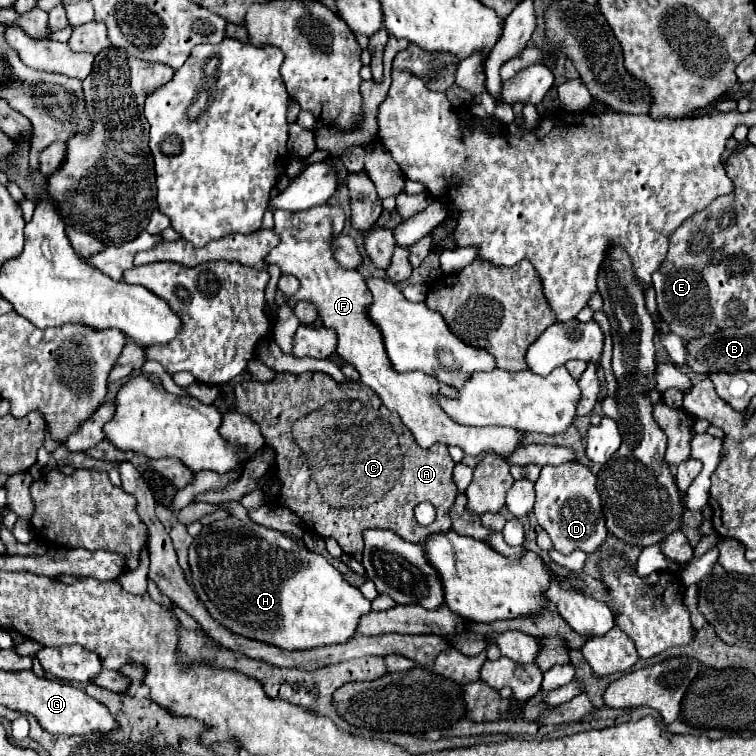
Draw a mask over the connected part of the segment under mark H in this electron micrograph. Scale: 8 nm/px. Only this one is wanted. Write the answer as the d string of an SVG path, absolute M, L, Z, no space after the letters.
M227 516L225 520L217 520L201 528L191 544L189 566L193 572L195 592L217 622L235 634L283 650L311 650L317 646L343 644L357 634L361 616L371 612L371 602L357 586L349 584L325 556L301 548L293 538L279 530L271 530L255 522L243 522L235 516Z

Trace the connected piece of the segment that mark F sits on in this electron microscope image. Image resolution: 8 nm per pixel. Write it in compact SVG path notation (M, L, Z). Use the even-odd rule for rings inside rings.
M329 204L307 208L303 212L275 212L275 232L281 236L281 242L267 254L267 262L277 264L283 274L293 274L299 280L300 288L289 299L289 307L293 310L303 300L311 300L319 306L323 326L337 330L337 354L357 368L361 382L373 388L389 410L401 416L403 424L413 432L421 448L431 448L433 444L459 446L469 456L481 456L485 452L509 456L521 448L525 432L519 432L517 428L475 428L451 420L437 402L437 396L455 398L455 388L419 370L401 374L391 368L391 360L387 360L387 352L383 348L383 338L365 314L365 308L371 304L371 292L365 276L357 270L341 268L333 256L333 240L341 234L343 224L343 210Z

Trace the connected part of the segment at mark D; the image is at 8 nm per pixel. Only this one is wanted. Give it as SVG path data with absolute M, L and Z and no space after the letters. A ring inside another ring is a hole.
M569 462L561 466L543 466L539 480L535 482L537 498L535 498L535 518L543 530L547 530L553 546L561 554L571 554L573 550L581 550L585 554L593 554L601 550L607 540L607 526L601 510L601 496L597 490L597 478L579 462Z

